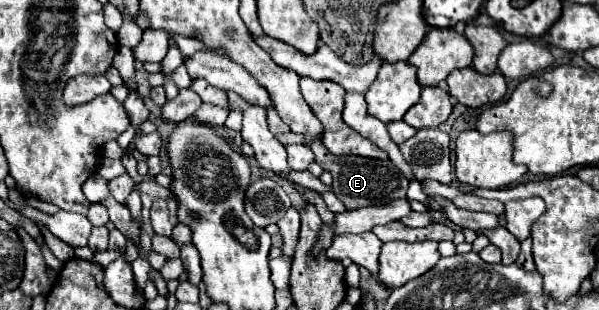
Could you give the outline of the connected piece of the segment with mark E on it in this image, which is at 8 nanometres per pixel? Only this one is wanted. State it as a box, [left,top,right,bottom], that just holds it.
[311,147,407,209]

